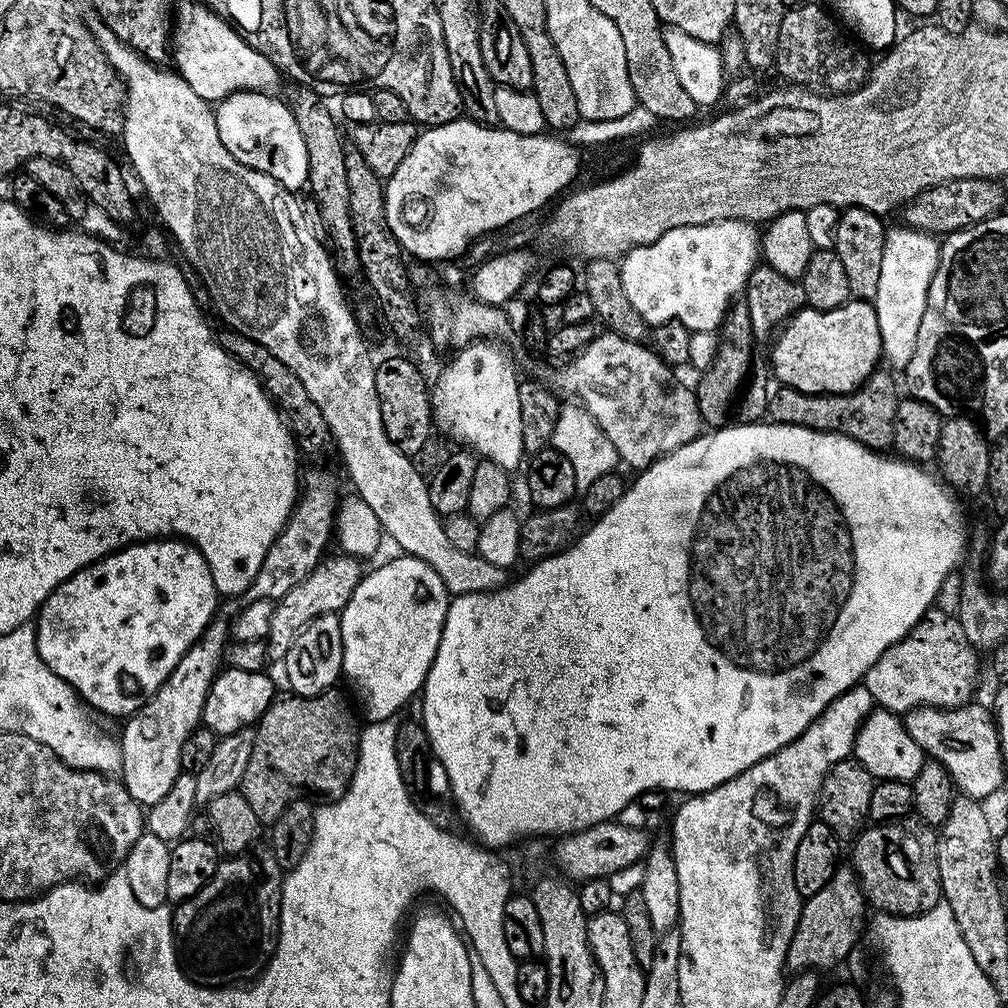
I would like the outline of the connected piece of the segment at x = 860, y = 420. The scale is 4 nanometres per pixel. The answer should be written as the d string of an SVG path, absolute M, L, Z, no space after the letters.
M877 370L857 391L843 394L813 394L783 386L777 387L777 392L775 389L768 398L767 419L774 424L797 424L803 428L835 430L866 448L891 449L894 414L901 402L901 397L896 396L896 384L891 375L893 376L891 371Z

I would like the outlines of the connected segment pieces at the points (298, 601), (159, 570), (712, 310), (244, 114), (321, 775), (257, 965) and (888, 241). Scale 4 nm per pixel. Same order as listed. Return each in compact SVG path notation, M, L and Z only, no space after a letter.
M336 554L334 558L327 557L303 582L294 586L293 590L288 591L273 605L270 630L266 637L268 657L271 661L283 661L297 634L314 618L325 616L327 613L339 613L343 609L364 575L364 570L359 564L361 563L355 557L347 554Z
M179 538L141 540L138 544L130 544L126 548L121 548L119 552L112 552L94 561L90 566L78 570L50 593L34 617L38 654L42 662L46 662L46 666L50 666L54 674L58 674L58 678L65 680L75 690L77 696L89 709L97 708L98 711L105 712L108 716L127 718L133 712L137 712L147 702L149 696L160 689L162 682L166 682L166 678L174 670L174 666L178 666L181 658L192 649L193 642L200 638L206 626L217 615L216 600L218 601L218 593L214 586L214 578L210 574L210 566L206 566L206 558L202 558L195 544Z
M715 220L713 224L675 228L654 242L631 248L619 261L622 290L626 290L630 306L642 314L649 326L677 320L691 333L716 332L728 309L748 285L750 274L761 259L762 236L756 228L755 223L747 220Z
M235 92L233 96L227 96L225 100L219 101L218 107L215 109L216 125L218 126L218 138L222 138L222 146L226 146L226 150L230 150L230 154L234 154L234 158L238 158L238 162L242 162L246 166L250 166L254 170L258 170L262 174L270 174L270 178L274 178L274 182L278 182L282 186L293 190L300 190L308 183L308 163L306 162L306 145L302 143L302 133L298 131L298 122L294 122L294 114L291 107L287 103L284 104L280 100L275 100L275 95L266 92Z
M336 691L319 692L316 696L281 695L273 699L272 705L256 721L250 762L246 766L246 774L242 774L238 791L244 795L246 802L250 802L261 825L271 826L282 814L282 810L286 810L286 806L295 800L307 796L324 796L320 798L331 802L342 799L346 794L358 762L362 724L356 721L347 698Z
M267 847L259 848L221 859L214 870L214 878L210 878L198 894L175 905L172 934L176 938L176 950L185 973L197 984L236 986L251 981L263 972L276 950L280 927L280 889L284 886L284 876L271 851Z
M889 227L884 237L882 275L878 282L878 294L874 301L874 307L878 314L878 330L882 334L882 360L892 370L907 369L910 358L914 358L914 346L918 346L918 326L922 326L922 314L926 310L930 282L938 270L941 246L941 241L935 235L919 232L916 228L899 227Z

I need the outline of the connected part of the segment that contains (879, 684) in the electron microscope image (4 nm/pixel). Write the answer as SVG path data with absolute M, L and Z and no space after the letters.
M933 606L903 638L885 650L882 658L878 658L878 662L874 662L870 670L866 670L862 687L870 690L873 701L886 712L907 714L913 708L945 710L963 708L973 699L972 691L976 688L976 675L980 672L980 664L976 658L978 658L978 652L966 640L957 617L951 611L943 612L940 606Z

